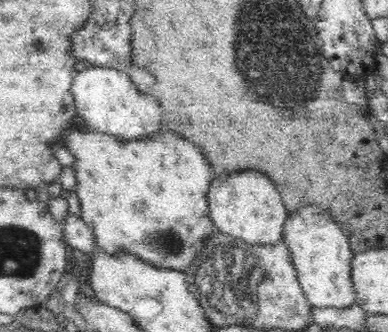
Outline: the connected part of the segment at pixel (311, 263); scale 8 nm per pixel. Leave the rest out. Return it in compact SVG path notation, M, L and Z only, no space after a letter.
M312 206L290 213L285 225L284 243L298 270L300 285L313 307L345 310L357 303L352 279L352 263L356 253L346 233L330 214Z

